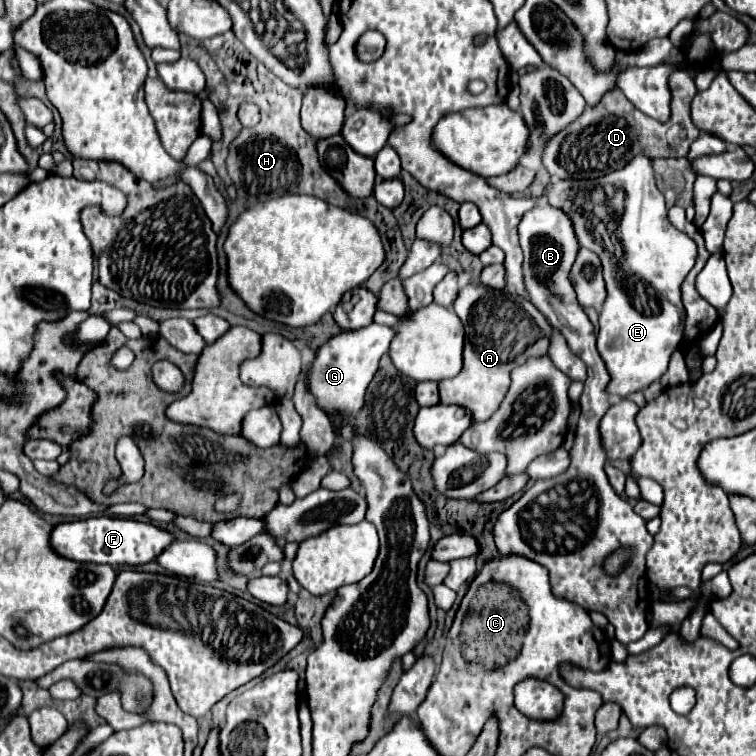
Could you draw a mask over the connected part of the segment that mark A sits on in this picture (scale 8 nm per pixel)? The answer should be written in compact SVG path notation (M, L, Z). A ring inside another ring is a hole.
M469 284L459 292L453 310L465 324L465 350L463 350L463 370L449 380L439 382L441 404L459 404L473 412L473 422L481 422L495 414L509 390L511 370L525 364L529 358L547 356L549 340L553 336L553 326L549 320L525 298L525 302L513 304L511 298L505 304L503 292L495 292L483 284Z

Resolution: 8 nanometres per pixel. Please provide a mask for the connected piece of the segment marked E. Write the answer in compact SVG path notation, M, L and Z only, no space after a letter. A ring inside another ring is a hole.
M641 152L629 162L629 166L611 172L599 180L585 180L579 184L557 182L549 188L547 202L551 206L567 210L567 214L573 218L579 244L593 250L603 262L607 300L599 314L597 350L611 374L611 382L607 386L609 394L625 398L631 392L647 388L651 382L665 374L671 354L681 344L681 284L693 268L697 256L695 242L673 228L667 220L663 194L655 186L651 158ZM607 184L613 188L601 188ZM609 190L615 194L619 192L615 204L609 198ZM621 268L629 274L619 274Z

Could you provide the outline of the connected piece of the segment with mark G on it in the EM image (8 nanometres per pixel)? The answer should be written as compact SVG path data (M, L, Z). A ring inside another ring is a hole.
M371 324L355 332L343 332L331 338L325 346L321 346L315 356L315 362L307 366L307 384L311 392L317 396L319 406L323 410L329 410L329 406L339 406L337 410L349 410L349 414L353 414L355 418L363 406L365 390L377 372L379 358L389 350L393 336L393 328Z

